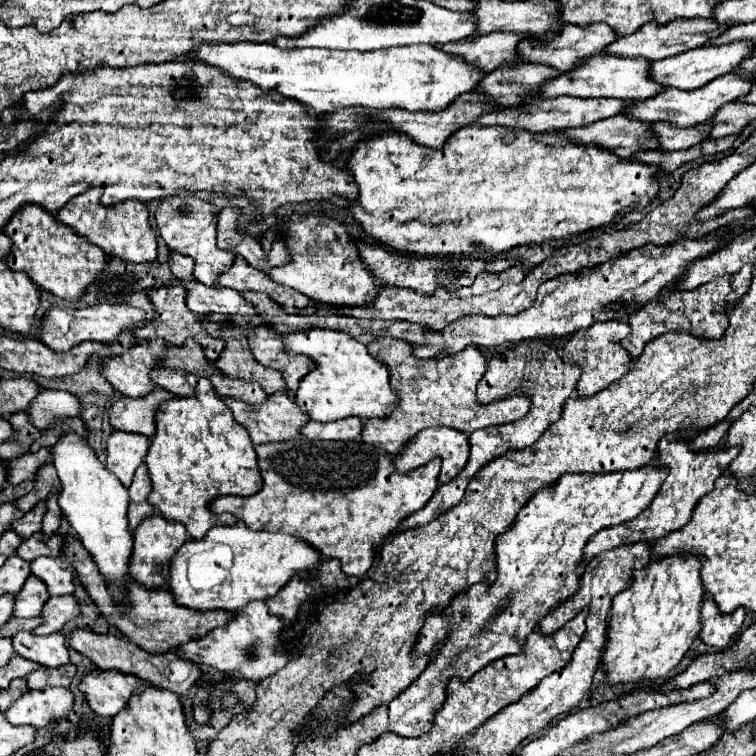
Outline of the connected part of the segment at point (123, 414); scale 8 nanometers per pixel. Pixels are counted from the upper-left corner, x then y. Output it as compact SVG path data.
M159 389L151 391L151 395L129 399L121 397L111 403L109 409L109 423L113 429L119 431L129 431L129 433L141 433L145 437L155 435L155 411L159 403L173 399L175 395Z

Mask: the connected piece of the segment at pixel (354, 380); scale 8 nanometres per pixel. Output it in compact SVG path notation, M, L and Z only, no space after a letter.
M307 329L284 334L285 351L289 355L304 354L313 359L315 371L307 373L297 389L295 403L313 421L337 421L343 417L387 417L399 403L395 391L389 387L387 367L373 359L365 345L355 341L351 335L329 329Z

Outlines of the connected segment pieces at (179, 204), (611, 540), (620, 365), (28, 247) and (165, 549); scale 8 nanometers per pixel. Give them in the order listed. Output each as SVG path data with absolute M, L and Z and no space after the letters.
M193 195L167 197L167 199L163 199L159 203L159 207L155 211L155 223L157 223L159 233L161 233L161 237L165 239L167 247L171 251L187 255L187 257L191 257L195 261L193 275L195 275L197 281L215 287L217 277L231 267L235 255L217 247L217 241L215 241L217 215L215 215L215 209L213 209L213 205L209 201L197 199Z
M675 435L663 437L661 443L659 443L659 453L657 453L655 465L667 467L669 475L663 481L661 489L657 491L655 499L633 521L615 525L611 529L603 529L603 531L599 531L599 535L593 535L591 543L587 543L587 547L585 547L583 563L587 563L593 557L597 557L603 551L619 547L619 545L629 545L629 543L639 543L639 541L643 541L643 543L655 543L657 539L661 539L661 537L665 537L665 535L681 529L683 525L687 525L691 521L693 509L699 503L699 499L711 491L711 487L715 485L715 479L727 471L729 463L739 455L739 451L741 451L741 447L693 453L689 449L689 441L687 439L679 439Z
M605 321L605 323L595 323L587 329L579 329L571 339L565 343L561 359L571 365L581 367L581 379L575 387L579 397L591 397L599 391L603 391L607 385L613 381L619 381L631 367L631 357L629 353L621 347L621 339L625 339L631 333L629 323L619 323L619 321Z
M23 205L19 211L15 211L15 215L5 225L5 235L11 239L11 251L5 257L5 263L13 271L27 273L29 279L37 283L37 287L71 303L79 301L87 285L93 283L97 275L101 275L107 261L107 255L99 247L81 235L75 235L71 227L57 223L51 213L35 205Z
M157 513L147 515L141 521L141 525L133 531L133 553L131 553L131 563L129 563L129 575L149 589L165 587L167 577L169 577L169 573L167 573L169 557L173 557L185 541L187 541L187 531L183 525L167 521Z

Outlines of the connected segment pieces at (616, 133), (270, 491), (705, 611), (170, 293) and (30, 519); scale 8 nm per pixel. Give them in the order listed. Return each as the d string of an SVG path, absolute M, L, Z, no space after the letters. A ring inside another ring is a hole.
M617 115L587 127L567 129L563 133L577 143L599 145L613 151L621 159L629 159L637 151L659 149L655 147L655 139L647 135L647 127L651 127L651 123L639 123L639 119L625 119L625 115Z
M299 437L287 443L255 445L255 451L263 477L261 491L251 497L215 497L209 503L209 509L213 513L231 513L255 531L263 529L271 533L289 533L297 539L303 539L325 559L339 559L343 573L353 579L363 579L377 559L375 547L379 547L405 517L427 505L437 489L437 477L441 469L441 461L431 459L427 465L401 475L393 469L391 455L381 455L375 447L363 443L361 439L347 443L329 443Z
M707 599L701 607L701 631L699 637L703 643L713 645L717 649L725 649L731 645L733 637L737 635L737 631L741 629L745 619L745 609L739 607L729 615L721 615L717 605Z
M163 285L163 287L157 287L157 289L149 289L147 297L151 299L151 303L153 303L153 307L155 307L155 317L153 317L153 321L151 321L153 325L147 323L147 325L143 325L143 327L139 327L139 329L133 331L133 335L135 335L137 339L155 339L155 337L159 335L161 339L165 339L165 341L171 343L171 345L183 345L185 339L193 337L197 343L203 345L205 357L207 357L209 361L215 361L215 359L219 357L219 353L223 351L225 343L223 343L221 339L211 339L211 337L207 335L207 331L203 329L203 325L199 323L197 315L187 309L187 305L185 305L185 287L183 287L183 285Z
M41 501L35 505L33 509L25 513L19 521L15 521L15 523L11 525L11 529L13 529L13 531L23 539L28 539L34 533L41 531L41 520L45 512L45 504ZM37 529L39 529L39 531L37 531Z

